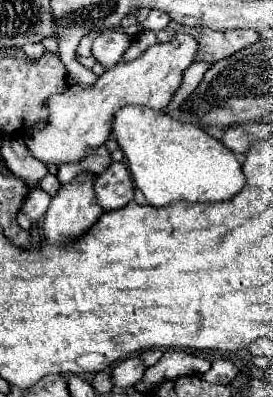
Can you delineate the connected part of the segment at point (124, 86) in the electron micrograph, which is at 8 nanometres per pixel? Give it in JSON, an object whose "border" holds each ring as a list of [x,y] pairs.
{"border":[[[177,33],[175,39],[159,45],[151,45],[141,57],[133,61],[119,61],[117,65],[105,69],[105,73],[91,87],[69,87],[61,95],[49,99],[49,123],[25,139],[29,153],[43,163],[69,163],[81,159],[85,147],[97,147],[107,141],[109,119],[123,105],[147,105],[155,109],[165,109],[175,91],[181,87],[183,71],[197,57],[197,41],[191,35]]]}

